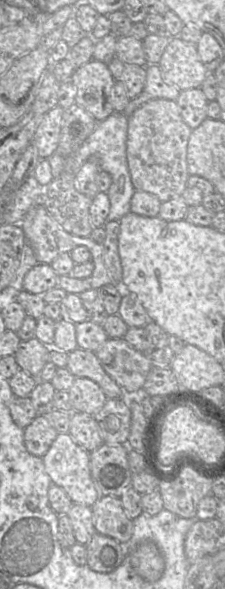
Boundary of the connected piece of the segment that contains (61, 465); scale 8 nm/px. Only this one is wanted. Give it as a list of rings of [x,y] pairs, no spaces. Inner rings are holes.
[[[59,433],[42,460],[52,483],[61,487],[74,504],[92,507],[99,499],[90,471],[90,452],[78,445],[69,433]]]

